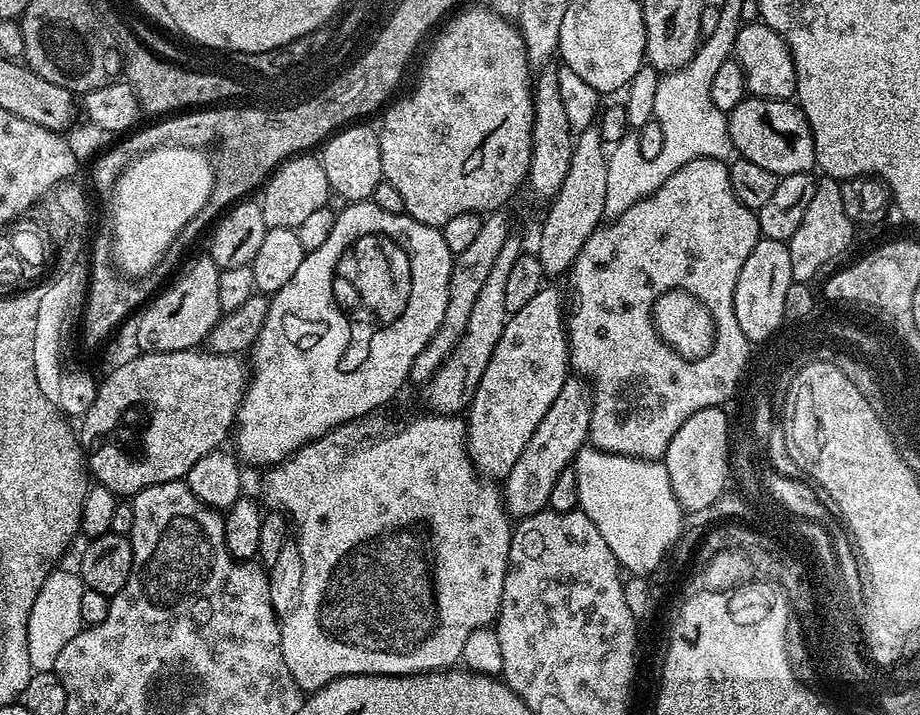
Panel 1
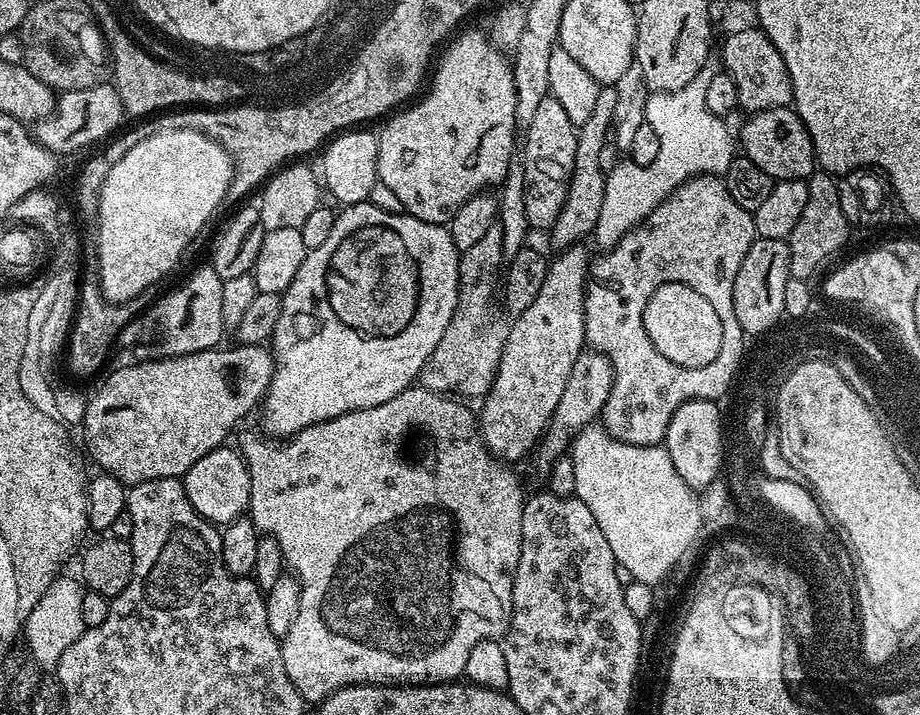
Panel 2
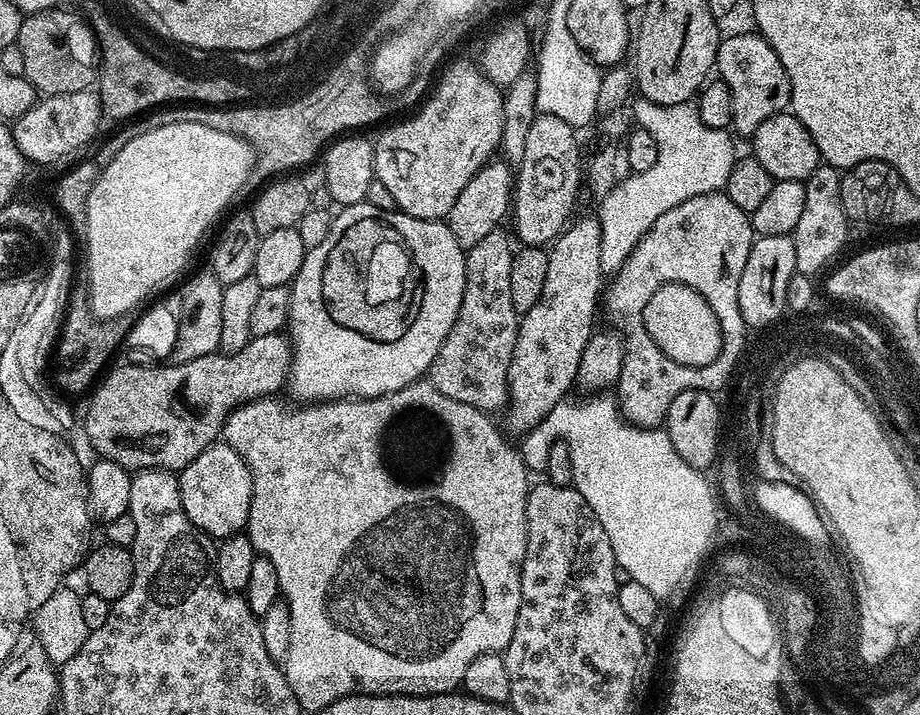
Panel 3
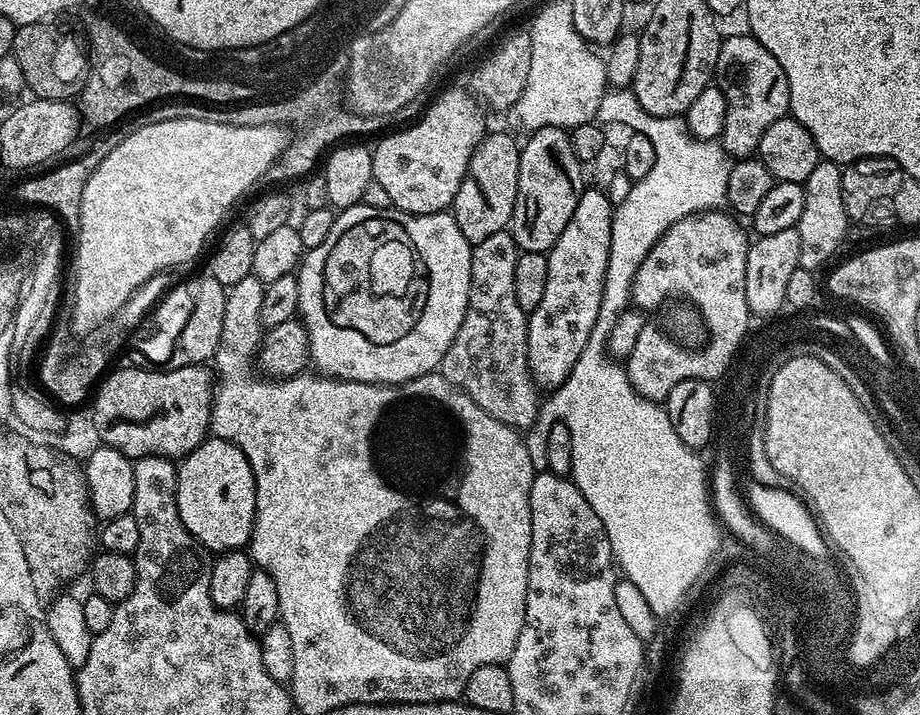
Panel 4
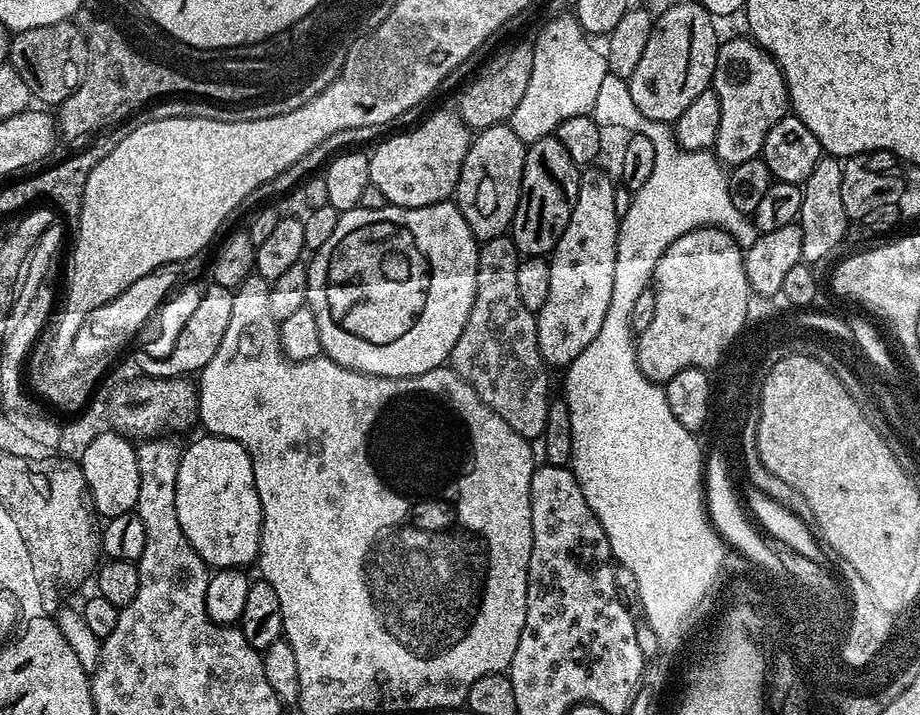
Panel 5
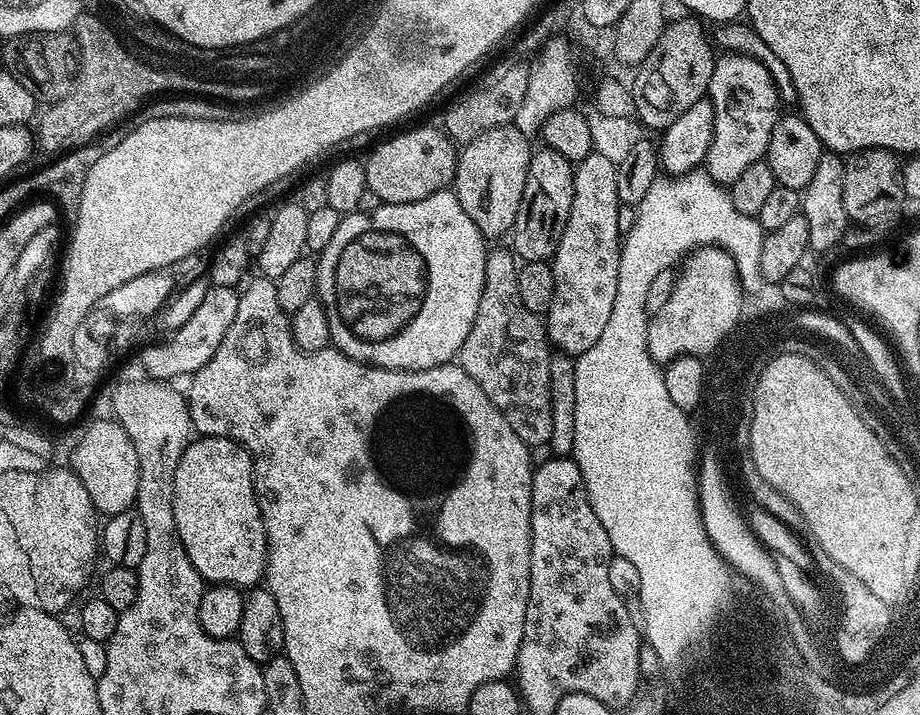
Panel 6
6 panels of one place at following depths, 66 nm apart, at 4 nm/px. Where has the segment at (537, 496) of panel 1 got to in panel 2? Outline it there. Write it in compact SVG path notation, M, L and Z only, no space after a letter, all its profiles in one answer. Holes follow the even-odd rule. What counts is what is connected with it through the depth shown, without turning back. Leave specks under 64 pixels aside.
M586 348L580 352L570 370L569 381L562 390L562 395L555 407L554 414L548 421L544 435L536 447L536 455L545 464L551 464L560 456L565 455L571 447L573 437L578 431L589 427L603 413L606 398L609 397L615 380L612 361L592 349Z

